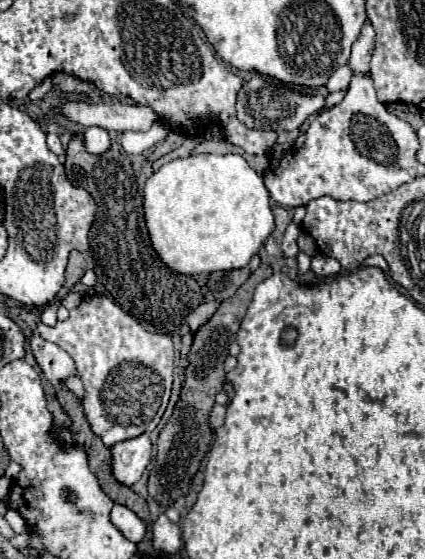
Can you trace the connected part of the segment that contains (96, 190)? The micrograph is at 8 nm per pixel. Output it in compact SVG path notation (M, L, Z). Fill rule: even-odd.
M77 132L67 146L65 170L73 184L83 186L97 200L97 216L89 240L99 282L137 320L151 324L157 332L177 332L185 324L183 316L201 304L203 294L191 276L171 270L153 250L145 226L143 198L137 192L127 154L123 156L119 150L108 150L101 156L89 154L83 144L83 132Z

